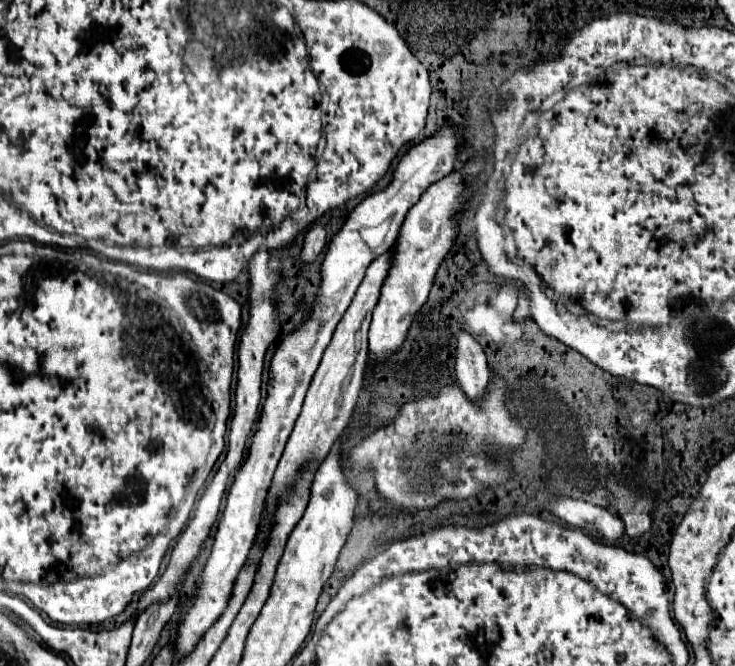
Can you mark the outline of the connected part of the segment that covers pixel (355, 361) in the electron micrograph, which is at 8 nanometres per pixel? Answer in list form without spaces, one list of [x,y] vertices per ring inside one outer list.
[[[395,245],[379,255],[365,273],[365,279],[361,281],[361,287],[357,289],[353,303],[349,305],[349,309],[345,311],[343,319],[339,321],[331,343],[327,345],[321,365],[317,369],[317,373],[313,375],[313,381],[309,385],[305,403],[303,403],[303,411],[295,423],[295,429],[287,441],[287,447],[283,451],[283,457],[279,461],[279,467],[275,471],[273,483],[269,487],[269,499],[275,499],[275,505],[281,503],[281,497],[285,495],[293,475],[305,465],[311,463],[313,471],[321,465],[321,461],[325,459],[325,455],[329,453],[333,441],[341,435],[341,431],[347,427],[351,411],[355,407],[359,389],[361,389],[361,381],[363,381],[363,371],[365,371],[365,361],[367,361],[367,331],[369,331],[369,323],[371,323],[371,313],[373,307],[379,301],[379,291],[387,279],[387,273],[391,269],[391,255],[393,255]]]

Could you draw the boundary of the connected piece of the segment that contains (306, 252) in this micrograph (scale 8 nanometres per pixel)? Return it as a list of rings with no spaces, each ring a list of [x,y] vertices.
[[[313,223],[307,233],[305,233],[305,243],[303,243],[303,263],[313,263],[317,259],[317,255],[323,251],[325,241],[327,239],[327,231],[323,223]]]

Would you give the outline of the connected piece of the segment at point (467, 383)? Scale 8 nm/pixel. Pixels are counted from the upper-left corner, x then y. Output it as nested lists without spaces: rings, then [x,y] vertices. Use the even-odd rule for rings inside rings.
[[[461,331],[457,335],[457,355],[455,355],[455,371],[461,389],[465,391],[469,401],[481,401],[485,397],[491,371],[487,367],[487,359],[483,347],[467,333]]]

